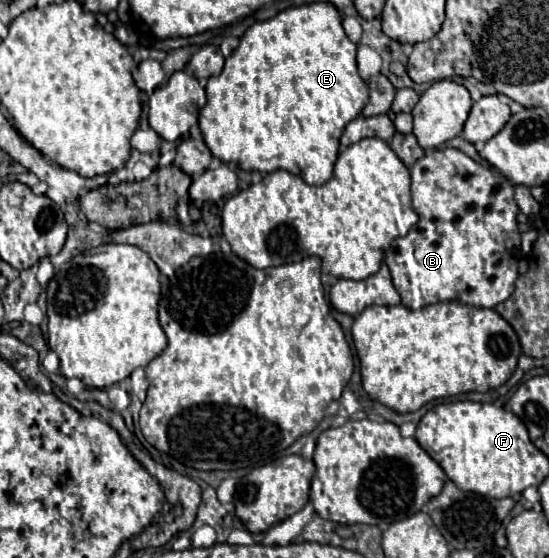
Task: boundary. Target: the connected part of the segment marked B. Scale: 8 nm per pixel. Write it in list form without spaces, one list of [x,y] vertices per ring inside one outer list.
[[[435,149],[431,155],[421,157],[413,167],[411,167],[411,199],[413,199],[413,209],[419,213],[419,223],[401,239],[395,239],[391,243],[391,247],[385,251],[385,263],[391,271],[395,289],[401,295],[401,303],[409,309],[420,310],[427,305],[439,303],[439,301],[461,301],[467,305],[475,305],[475,307],[497,307],[501,301],[505,301],[515,287],[515,279],[517,279],[517,261],[513,259],[513,249],[519,249],[519,231],[517,231],[517,203],[513,201],[513,185],[503,177],[503,175],[495,175],[491,169],[475,163],[471,157],[467,157],[465,153],[461,153],[459,149]]]

